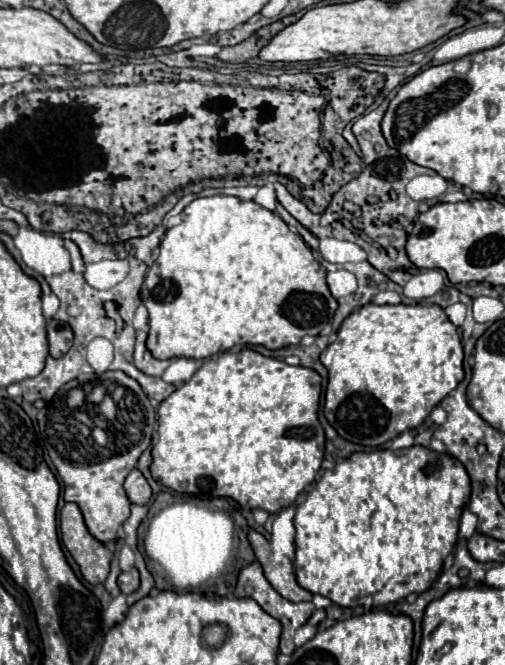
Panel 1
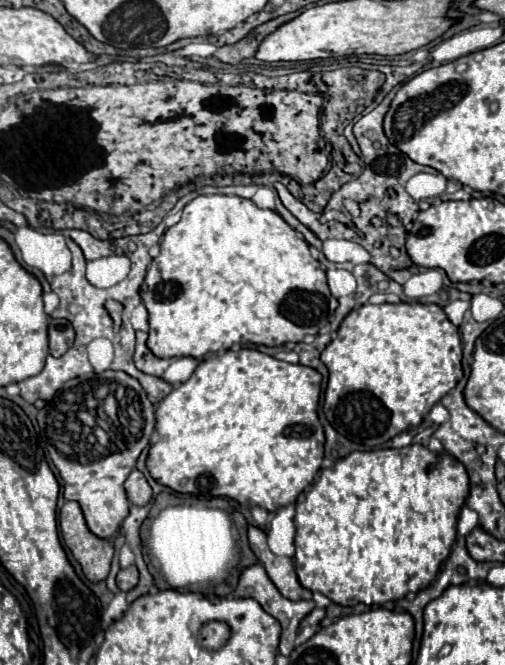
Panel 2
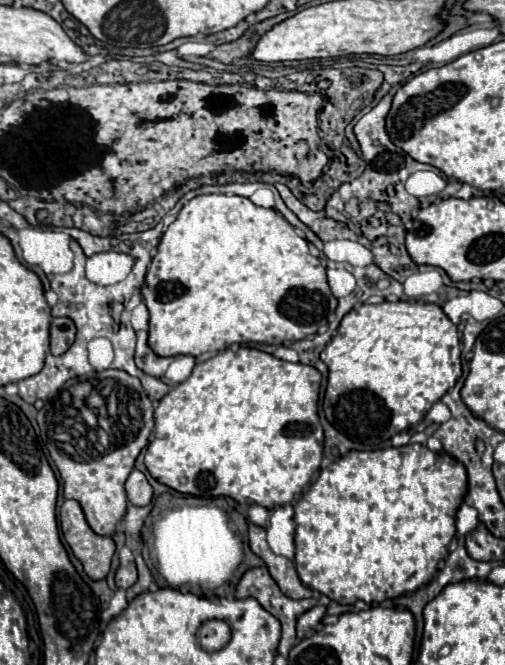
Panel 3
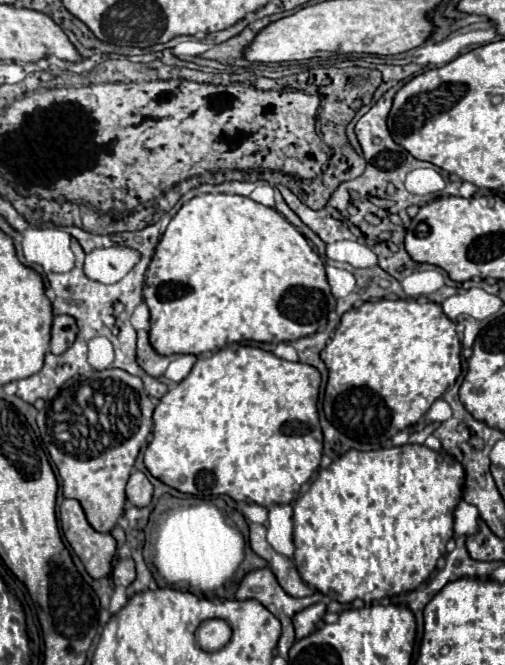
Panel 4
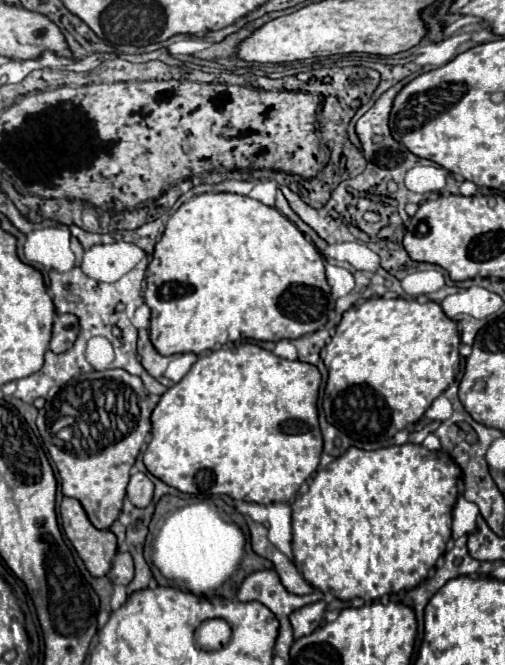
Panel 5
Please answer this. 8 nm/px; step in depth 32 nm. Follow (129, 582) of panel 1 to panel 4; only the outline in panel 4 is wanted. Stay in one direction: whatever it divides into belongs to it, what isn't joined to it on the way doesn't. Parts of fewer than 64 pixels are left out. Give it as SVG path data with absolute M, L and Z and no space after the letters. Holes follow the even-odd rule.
M128 558L128 560L120 560L120 562L116 564L116 568L114 568L112 578L114 578L114 584L116 584L116 586L124 586L124 588L128 588L128 586L136 580L136 568L134 568L132 558Z

